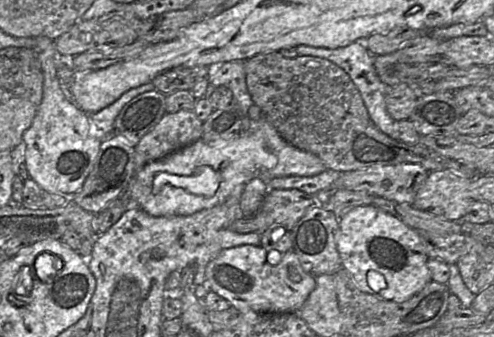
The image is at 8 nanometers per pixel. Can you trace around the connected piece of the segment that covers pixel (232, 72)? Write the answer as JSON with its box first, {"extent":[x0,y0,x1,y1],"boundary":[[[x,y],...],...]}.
{"extent":[206,61,254,115],"boundary":[[[245,61],[225,62],[211,70],[206,78],[214,89],[219,86],[229,88],[233,93],[234,102],[242,114],[248,115],[248,109],[254,104],[246,85]]]}

